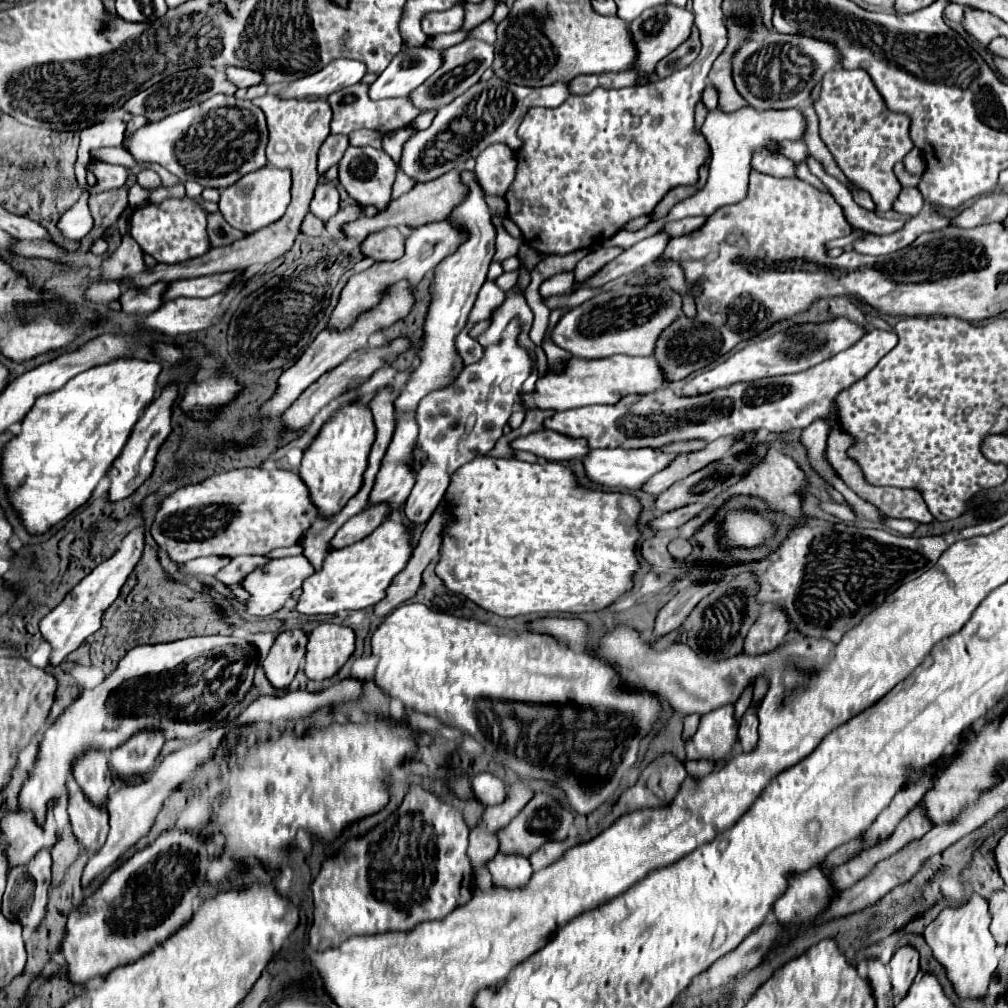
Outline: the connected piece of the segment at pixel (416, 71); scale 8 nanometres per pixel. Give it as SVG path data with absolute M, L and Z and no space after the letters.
M428 45L402 47L400 53L394 55L390 65L380 73L380 77L370 85L370 97L386 99L386 97L406 97L414 89L418 89L440 65L444 63L444 51L432 49Z

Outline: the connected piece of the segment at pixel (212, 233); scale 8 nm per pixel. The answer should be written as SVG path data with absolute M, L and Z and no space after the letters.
M220 211L216 213L208 213L208 241L210 241L210 247L220 247L220 245L228 245L228 243L234 243L238 239L244 239L246 233L226 225L226 219Z

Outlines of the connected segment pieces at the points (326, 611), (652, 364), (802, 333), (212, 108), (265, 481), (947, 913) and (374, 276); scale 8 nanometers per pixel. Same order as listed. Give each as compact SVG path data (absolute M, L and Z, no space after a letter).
M386 519L362 541L332 551L328 555L328 561L324 561L322 571L314 573L312 577L308 577L308 581L304 581L304 587L302 587L304 593L296 603L296 609L304 615L334 615L344 609L366 609L370 605L376 605L386 597L386 589L390 587L394 577L408 565L412 553L414 553L414 529L410 525L404 525L402 521Z
M616 355L608 359L576 359L572 357L562 373L548 373L536 383L532 395L524 395L524 407L566 411L586 405L614 405L630 393L652 393L668 383L666 373L660 369L652 355Z
M836 319L836 321L820 323L820 325L808 323L808 325L790 327L786 333L776 333L776 335L772 335L772 337L760 341L760 343L748 345L742 351L738 351L732 357L728 357L728 361L716 365L710 371L704 371L704 373L696 375L694 379L690 379L684 385L680 395L710 393L712 389L728 387L728 385L732 385L736 381L756 381L756 379L774 377L774 375L800 373L800 371L810 369L816 363L822 363L822 361L834 357L840 351L846 351L848 347L858 343L862 335L864 335L864 331L858 325L854 325L852 321L848 321L848 319Z
M220 93L200 105L168 115L158 123L140 127L124 145L138 163L152 161L180 177L182 183L196 181L202 187L222 191L240 177L266 165L268 127L264 111L252 105L252 101Z
M244 467L172 493L160 505L150 533L178 563L206 555L268 555L278 547L298 545L316 515L308 487L298 473Z
M974 893L958 907L942 909L924 931L924 939L930 945L934 957L946 967L948 979L954 983L958 995L962 997L982 997L998 965L996 941L990 933L990 921L992 915L988 909L988 899Z
M440 221L440 223L426 223L422 227L416 227L412 231L412 235L406 239L406 253L396 259L396 261L378 261L374 263L372 267L368 267L366 271L362 273L354 273L346 287L342 289L342 295L338 299L338 305L334 307L332 315L330 315L330 321L328 321L328 329L338 329L338 331L344 331L348 329L348 325L356 323L358 315L370 311L372 307L376 307L384 293L396 285L398 281L408 281L412 287L416 287L426 273L430 273L444 257L448 257L450 253L454 253L460 245L460 241L464 241L464 235L460 231L456 231L448 221Z

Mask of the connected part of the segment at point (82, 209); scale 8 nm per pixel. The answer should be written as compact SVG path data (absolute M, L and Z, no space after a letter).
M84 191L82 199L80 199L68 213L62 215L58 227L60 227L60 231L62 231L66 237L80 241L80 239L92 229L94 219L92 219L92 213L90 213L90 209L88 209L88 199L89 193Z

